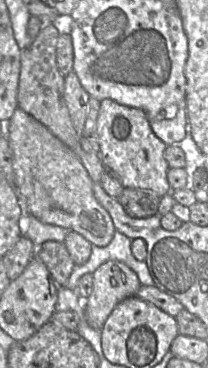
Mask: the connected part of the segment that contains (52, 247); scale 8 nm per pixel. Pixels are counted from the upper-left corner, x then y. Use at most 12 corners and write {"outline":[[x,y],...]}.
{"outline":[[49,240],[37,248],[59,286],[75,267],[63,242]]}

